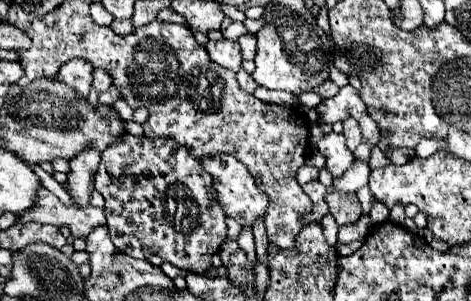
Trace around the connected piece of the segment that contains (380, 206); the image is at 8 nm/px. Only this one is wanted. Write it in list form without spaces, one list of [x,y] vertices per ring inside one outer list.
[[[374,199],[372,205],[369,216],[373,224],[380,224],[380,222],[389,220],[390,211],[383,203]]]

